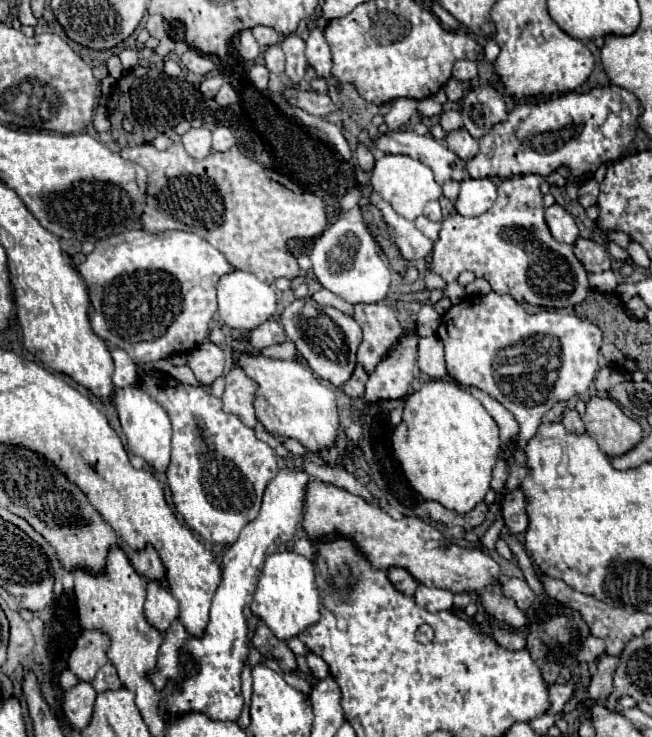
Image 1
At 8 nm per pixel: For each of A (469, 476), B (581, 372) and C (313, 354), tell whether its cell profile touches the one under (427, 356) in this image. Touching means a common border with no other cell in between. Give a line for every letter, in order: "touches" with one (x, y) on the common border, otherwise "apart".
A: touches (439, 378)
B: touches (444, 354)
C: apart

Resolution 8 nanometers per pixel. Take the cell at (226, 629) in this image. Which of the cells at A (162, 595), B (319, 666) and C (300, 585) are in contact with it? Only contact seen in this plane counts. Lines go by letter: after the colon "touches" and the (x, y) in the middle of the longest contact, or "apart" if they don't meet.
A: touches (171, 624)
B: apart
C: touches (259, 579)

